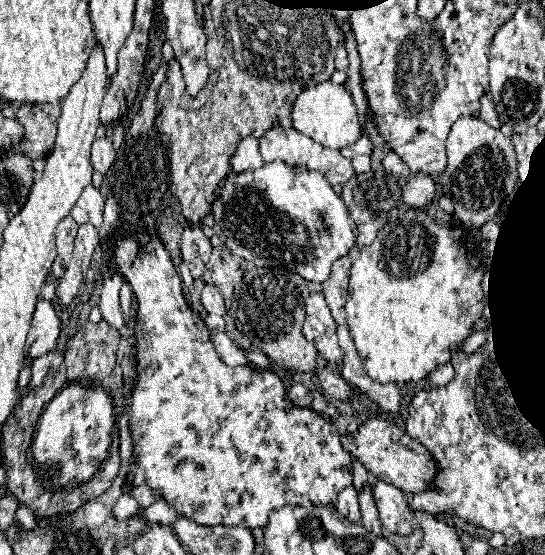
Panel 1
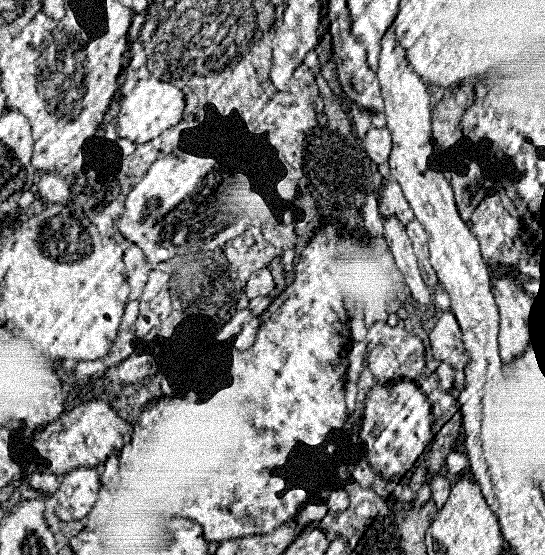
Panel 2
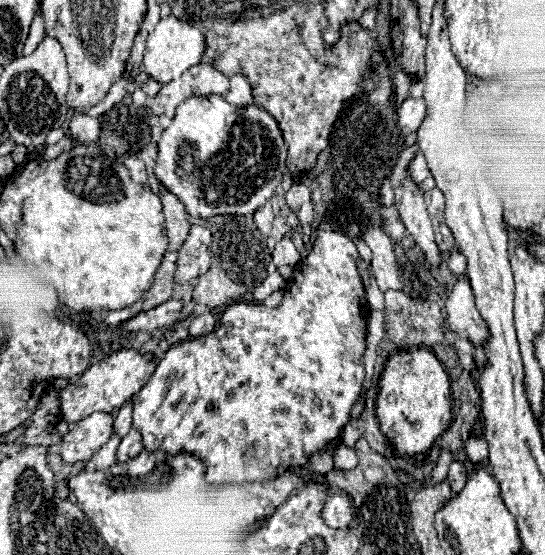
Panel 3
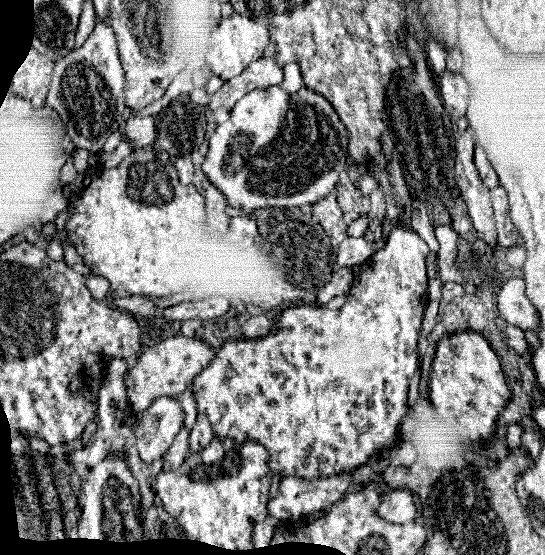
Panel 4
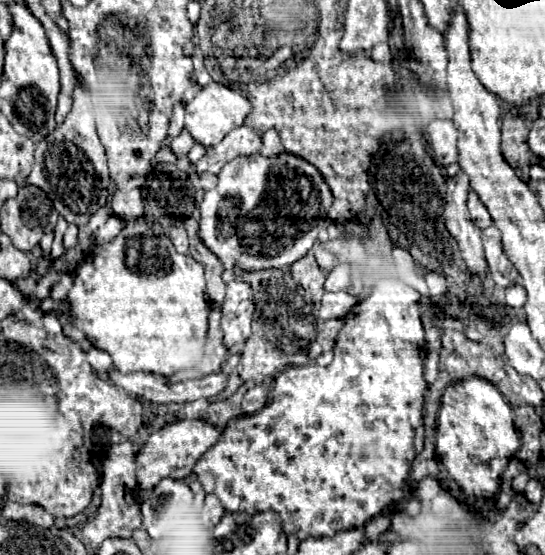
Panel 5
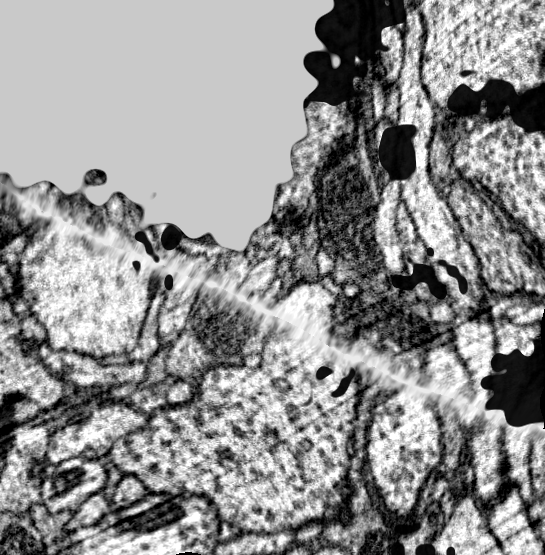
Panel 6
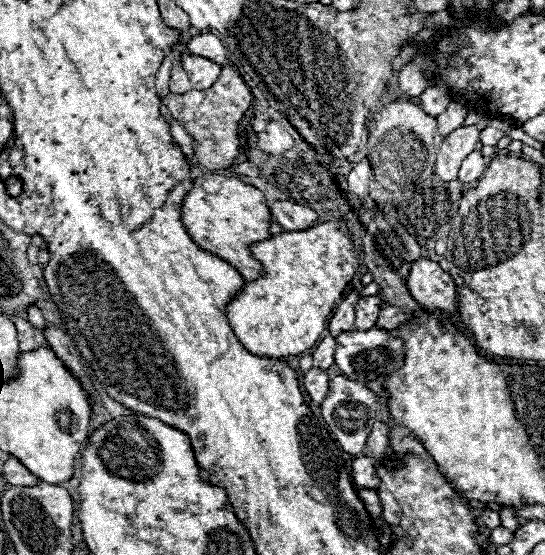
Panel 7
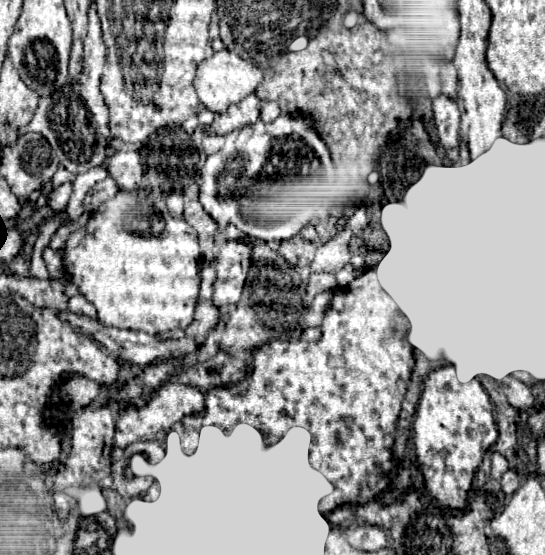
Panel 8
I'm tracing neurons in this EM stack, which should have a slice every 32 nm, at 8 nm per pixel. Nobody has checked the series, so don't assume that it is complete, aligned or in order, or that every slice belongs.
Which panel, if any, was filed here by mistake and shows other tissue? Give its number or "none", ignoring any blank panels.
7

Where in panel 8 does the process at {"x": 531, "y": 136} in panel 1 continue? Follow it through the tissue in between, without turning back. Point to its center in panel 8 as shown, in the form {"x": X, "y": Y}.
{"x": 17, "y": 103}

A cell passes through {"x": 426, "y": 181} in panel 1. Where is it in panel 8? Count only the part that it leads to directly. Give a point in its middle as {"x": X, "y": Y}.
{"x": 125, "y": 167}

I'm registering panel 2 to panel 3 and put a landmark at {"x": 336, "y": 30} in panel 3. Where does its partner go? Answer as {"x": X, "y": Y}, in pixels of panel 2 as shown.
{"x": 284, "y": 70}

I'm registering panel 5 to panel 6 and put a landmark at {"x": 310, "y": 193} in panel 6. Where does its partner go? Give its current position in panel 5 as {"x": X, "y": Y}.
{"x": 367, "y": 193}

